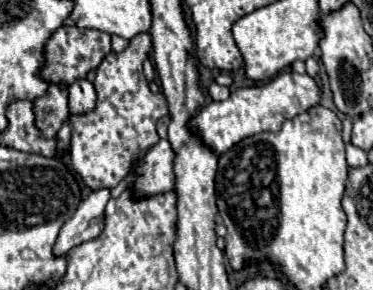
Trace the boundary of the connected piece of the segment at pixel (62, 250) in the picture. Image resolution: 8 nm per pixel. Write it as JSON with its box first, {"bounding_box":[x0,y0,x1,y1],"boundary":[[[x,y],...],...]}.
{"bounding_box":[52,189,110,257],"boundary":[[[108,189],[92,191],[76,209],[76,213],[62,225],[56,245],[52,247],[54,257],[66,255],[72,247],[96,239],[104,229],[104,207],[110,199]]]}

